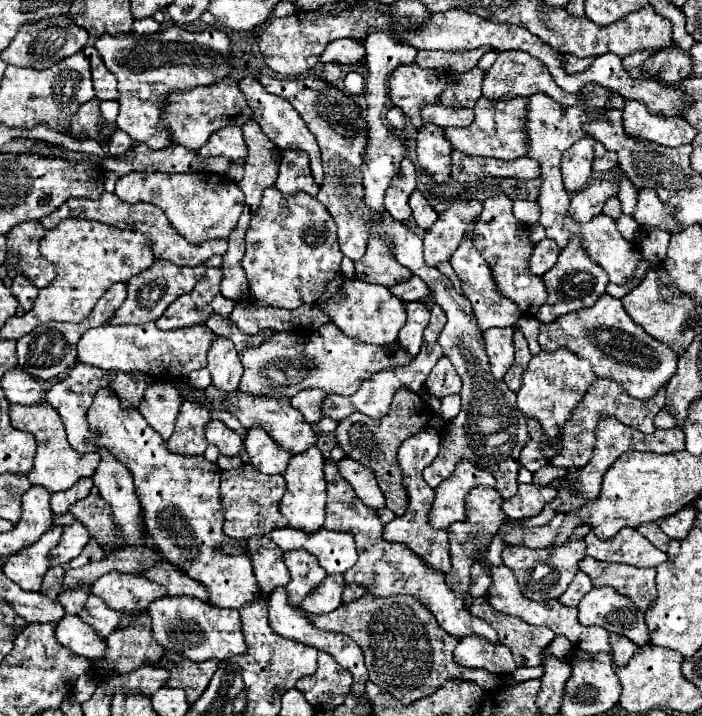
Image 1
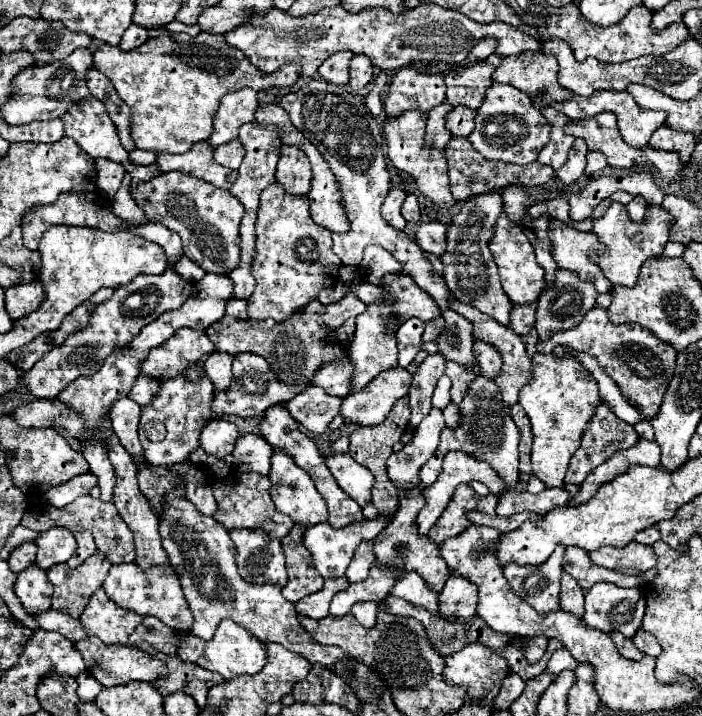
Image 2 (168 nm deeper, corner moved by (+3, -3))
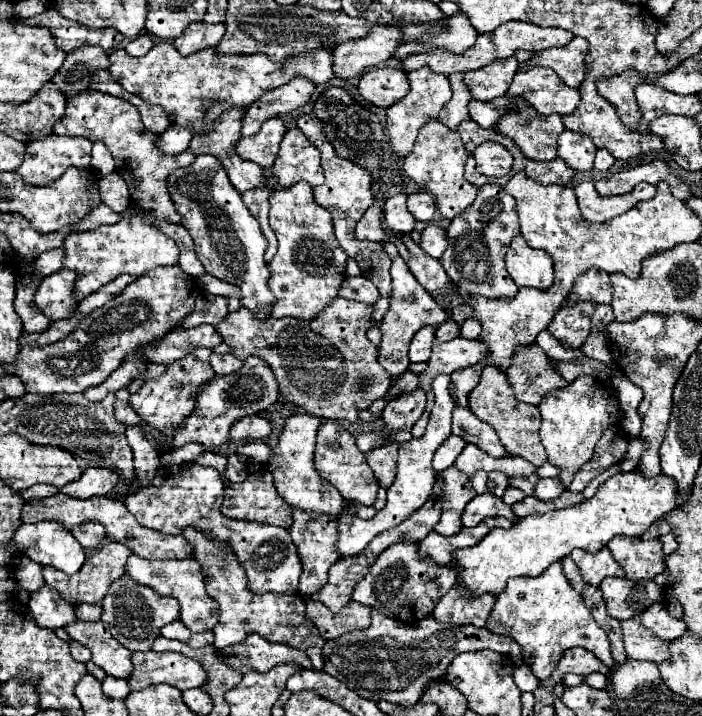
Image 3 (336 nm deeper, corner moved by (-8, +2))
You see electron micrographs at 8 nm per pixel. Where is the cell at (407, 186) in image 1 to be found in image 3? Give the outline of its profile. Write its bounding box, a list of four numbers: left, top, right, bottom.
[384,195,416,233]

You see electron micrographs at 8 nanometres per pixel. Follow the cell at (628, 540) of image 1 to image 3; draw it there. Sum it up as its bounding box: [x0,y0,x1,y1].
[608,537,664,579]

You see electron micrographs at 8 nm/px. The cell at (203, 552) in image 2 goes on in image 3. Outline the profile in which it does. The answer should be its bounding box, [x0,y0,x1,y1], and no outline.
[184,529,324,671]

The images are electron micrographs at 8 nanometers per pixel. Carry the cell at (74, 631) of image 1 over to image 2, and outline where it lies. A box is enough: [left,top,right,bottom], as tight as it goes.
[73,636,167,686]

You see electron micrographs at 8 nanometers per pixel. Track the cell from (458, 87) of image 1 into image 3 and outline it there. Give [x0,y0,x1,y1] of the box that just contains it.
[464,57,520,101]

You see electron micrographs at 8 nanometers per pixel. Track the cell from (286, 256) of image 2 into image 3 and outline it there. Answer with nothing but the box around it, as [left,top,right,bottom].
[270,183,348,319]

